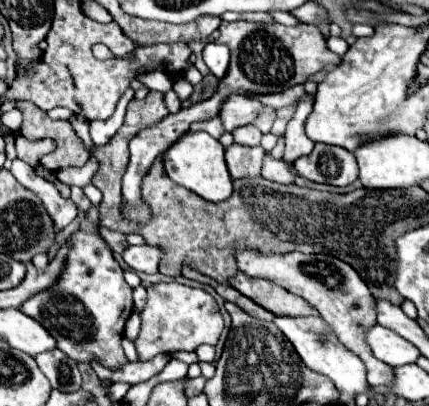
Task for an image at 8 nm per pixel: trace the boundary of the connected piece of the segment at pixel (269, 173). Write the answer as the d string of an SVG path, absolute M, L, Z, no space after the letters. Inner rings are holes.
M265 157L263 159L263 171L261 175L269 181L275 181L275 183L285 183L285 185L291 185L295 181L295 175L287 169L285 161L275 161L273 157Z

